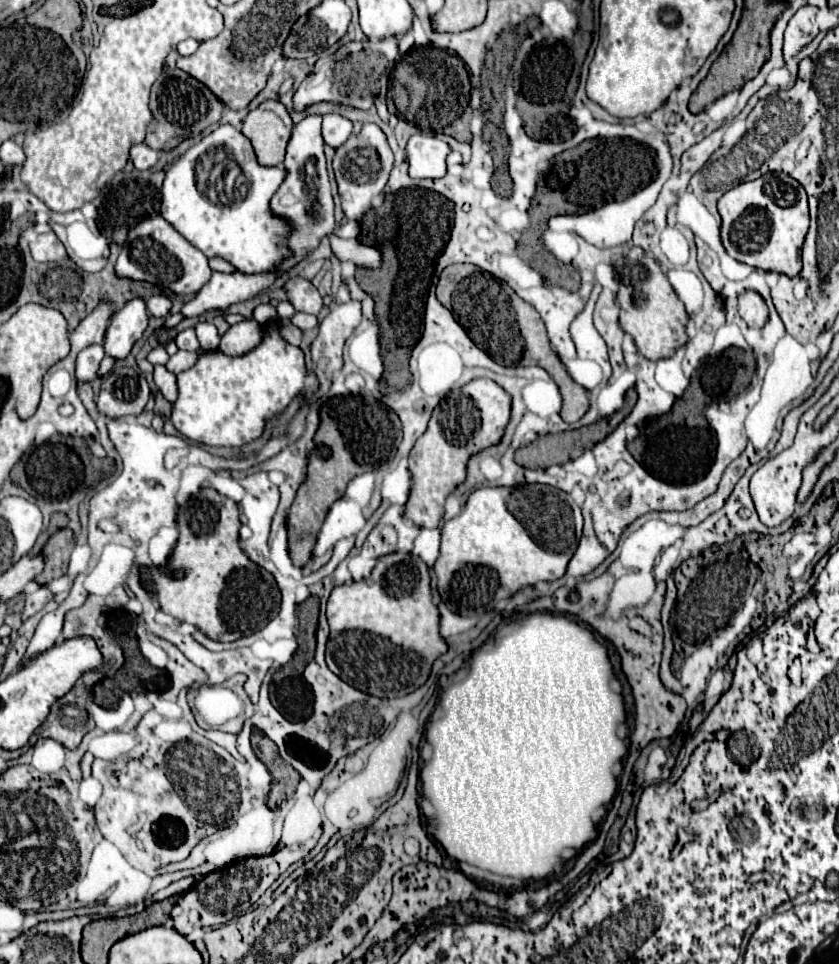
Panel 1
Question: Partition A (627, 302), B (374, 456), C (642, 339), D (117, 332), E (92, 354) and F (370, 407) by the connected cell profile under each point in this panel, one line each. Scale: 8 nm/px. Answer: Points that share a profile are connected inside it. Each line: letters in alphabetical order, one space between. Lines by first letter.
A C
B F
D
E

